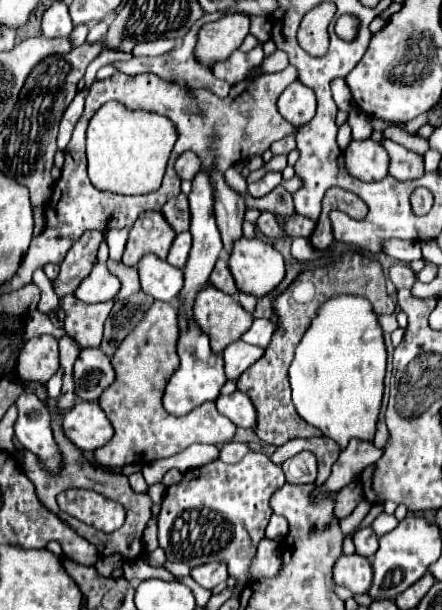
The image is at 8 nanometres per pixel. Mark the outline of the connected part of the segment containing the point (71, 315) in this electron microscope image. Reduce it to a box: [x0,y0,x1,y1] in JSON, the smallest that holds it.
[60,295,112,347]

